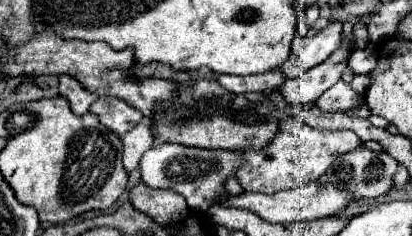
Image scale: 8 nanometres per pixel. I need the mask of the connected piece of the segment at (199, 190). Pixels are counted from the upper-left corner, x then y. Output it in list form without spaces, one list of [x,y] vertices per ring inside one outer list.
[[[163,143],[153,149],[149,149],[141,157],[141,179],[149,187],[171,187],[177,193],[181,193],[189,207],[195,211],[207,211],[213,199],[221,193],[225,177],[233,175],[233,169],[241,163],[241,151],[209,151],[209,149],[197,149],[197,147],[185,147],[185,145],[173,145]]]

